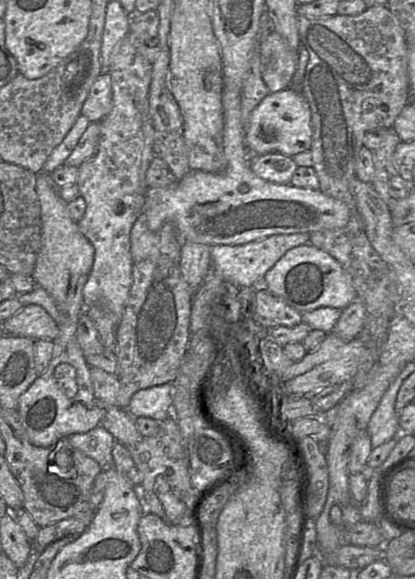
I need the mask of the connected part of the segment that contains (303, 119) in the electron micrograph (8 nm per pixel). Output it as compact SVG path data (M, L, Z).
M287 88L269 93L252 111L248 125L245 127L245 145L253 154L281 153L293 156L308 151L312 144L311 110L309 102L301 90Z

